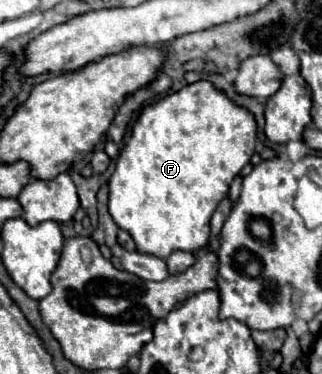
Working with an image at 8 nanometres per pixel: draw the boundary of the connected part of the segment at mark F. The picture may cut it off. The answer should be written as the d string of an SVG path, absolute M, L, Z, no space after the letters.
M196 81L164 99L146 105L132 135L116 161L116 171L110 177L108 209L114 223L128 231L136 241L138 251L166 259L174 251L196 251L208 243L210 217L218 203L228 195L234 177L250 163L256 145L256 119L246 109L226 97L210 81Z

